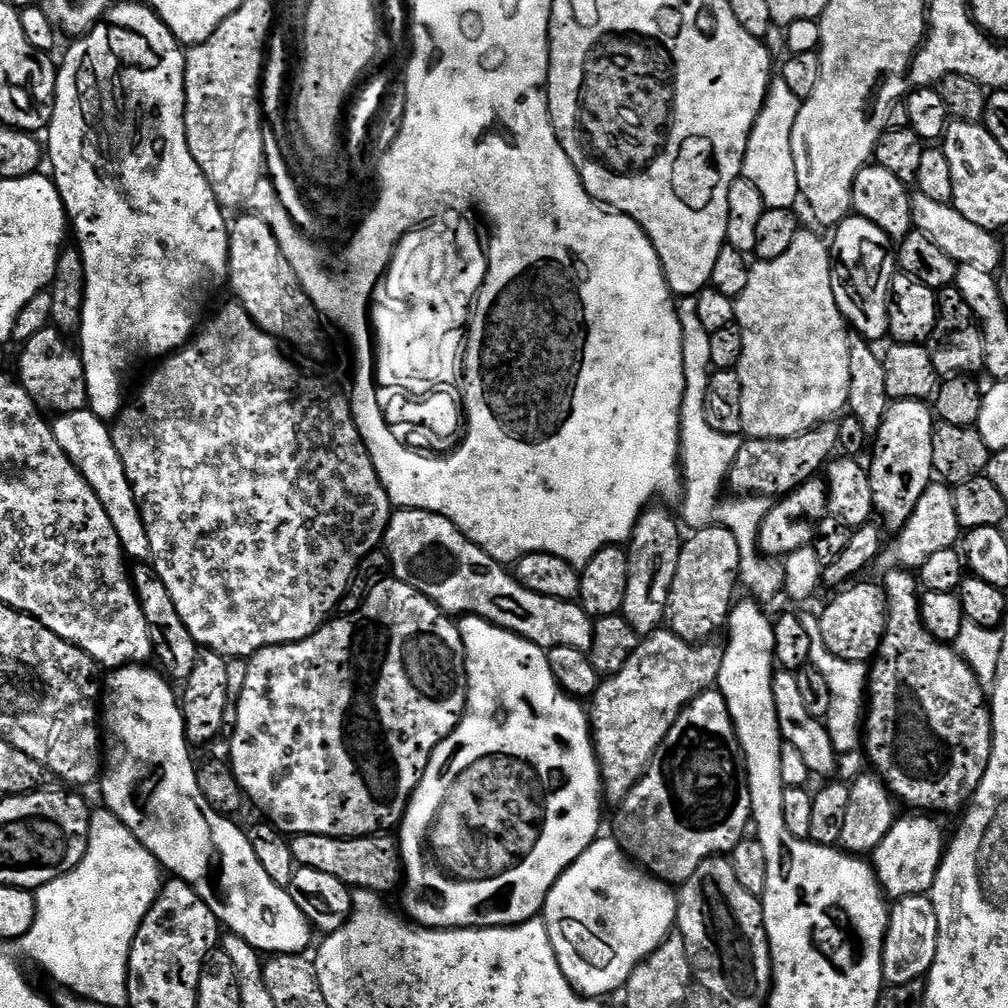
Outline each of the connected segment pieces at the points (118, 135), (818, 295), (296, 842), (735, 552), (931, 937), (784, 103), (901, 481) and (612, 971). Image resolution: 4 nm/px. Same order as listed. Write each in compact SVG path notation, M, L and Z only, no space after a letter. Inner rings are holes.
M147 3L120 4L104 13L103 22L97 22L83 33L68 48L64 61L59 61L56 73L56 101L52 121L46 129L46 160L52 169L50 175L56 182L56 189L68 213L71 231L76 232L75 247L80 249L82 262L86 270L86 298L78 329L80 345L78 351L84 363L86 374L86 390L88 391L88 408L94 415L107 422L115 421L120 409L126 403L124 396L124 375L139 360L152 360L171 356L183 348L198 331L198 325L205 315L204 307L212 296L215 288L224 288L228 278L228 230L229 221L224 221L225 209L221 208L214 190L210 190L210 182L206 182L206 174L194 162L194 154L190 154L190 146L186 142L186 90L184 89L184 58L185 49L176 35L162 22L162 18L148 7Z
M808 230L796 235L786 254L773 260L756 260L751 265L750 282L746 282L746 290L734 300L734 324L742 334L744 347L735 372L742 382L742 433L745 437L754 440L792 438L819 424L835 421L847 409L853 337L834 298L833 275L834 257L829 241Z
M298 834L290 843L297 865L319 870L338 878L349 888L368 888L372 892L388 894L391 888L402 884L402 865L399 843L391 835L375 836L327 836L326 834Z
M724 527L698 529L689 536L683 541L674 586L670 586L666 624L678 638L704 642L727 625L737 599L739 550L737 539Z
M911 896L895 901L888 914L888 933L884 939L884 982L888 986L913 984L916 980L924 980L932 969L934 954L938 950L938 914L934 914L934 906L928 896Z
M783 78L773 79L768 85L762 110L754 122L754 130L750 130L742 175L754 182L754 186L761 192L765 208L795 209L796 200L798 204L801 199L798 170L794 170L794 146L790 146L790 137L794 135L794 122L798 119L801 103L798 94L790 90Z
M894 400L886 410L886 418L882 418L882 426L876 432L872 448L872 461L867 461L870 490L874 494L875 515L882 521L889 533L899 533L906 526L910 514L914 514L914 506L918 506L918 498L926 494L926 490L934 482L934 412L923 400Z
M597 838L583 854L579 856L572 865L569 866L558 878L558 882L550 890L550 894L544 903L542 919L546 930L550 934L550 946L554 946L554 954L558 958L558 966L562 966L562 974L576 987L581 996L589 998L605 998L611 992L619 993L623 989L624 983L634 974L634 970L647 958L647 956L658 948L661 942L667 937L669 932L676 928L676 898L677 893L673 891L664 881L653 876L650 872L645 872L639 864L633 862L629 856L620 849L620 844L614 838Z

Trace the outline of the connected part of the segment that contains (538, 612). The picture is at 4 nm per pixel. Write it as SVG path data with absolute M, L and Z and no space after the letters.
M402 508L393 511L390 522L386 526L386 534L384 535L384 543L382 545L385 552L388 553L390 562L392 563L391 575L395 579L406 582L410 586L414 586L414 590L418 590L426 598L430 598L440 609L453 618L463 618L465 616L480 616L484 620L489 620L491 624L497 624L499 628L510 630L514 634L518 634L523 640L528 640L532 644L537 644L542 649L550 649L554 646L574 646L574 650L582 650L589 652L592 649L592 626L593 617L586 614L586 610L581 608L579 603L571 600L559 600L558 598L546 598L546 594L534 594L534 590L526 590L517 582L515 575L505 565L499 564L494 558L490 558L490 554L486 554L486 550L482 550L474 542L470 542L470 538L466 538L462 534L462 530L458 530L458 526L454 526L454 522L450 522L446 518L442 518L433 512L426 510L414 510L413 508Z

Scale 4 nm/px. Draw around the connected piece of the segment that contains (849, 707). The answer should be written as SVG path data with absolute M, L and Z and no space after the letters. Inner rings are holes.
M806 610L799 613L802 627L810 633L810 664L826 678L826 686L830 686L830 710L826 717L826 727L830 734L830 742L837 754L861 751L862 725L866 720L866 697L870 687L870 668L867 663L846 662L846 658L838 658L838 654L830 654L826 650L826 642L822 642L822 626L819 615L815 611Z

